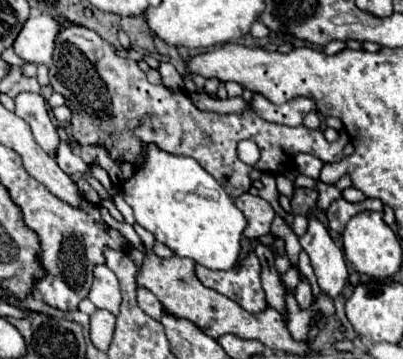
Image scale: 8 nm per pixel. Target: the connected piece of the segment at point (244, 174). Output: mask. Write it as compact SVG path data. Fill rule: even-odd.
M69 23L61 33L57 33L49 79L53 91L65 95L67 107L73 109L71 127L77 143L103 145L117 163L139 163L141 145L157 143L163 151L197 159L231 197L247 193L251 185L251 167L237 157L237 143L243 139L251 139L259 145L261 161L255 163L255 169L267 173L281 173L291 167L293 155L299 151L313 153L325 163L343 159L345 133L341 133L339 141L327 143L319 129L309 131L303 125L287 127L269 123L251 109L233 115L199 111L185 91L175 93L163 85L151 85L145 73L137 67L137 61L119 57L115 47L111 47L93 29L79 23Z

